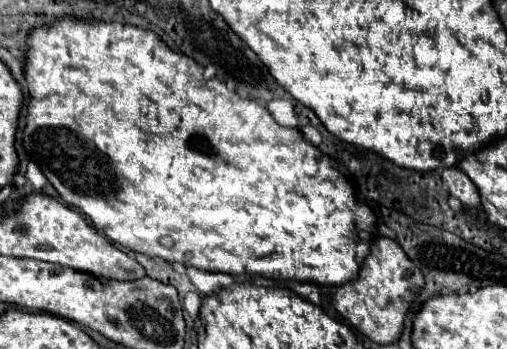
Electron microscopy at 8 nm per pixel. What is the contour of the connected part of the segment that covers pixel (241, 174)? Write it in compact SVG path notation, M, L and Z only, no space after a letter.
M61 17L53 25L31 29L27 37L23 75L29 87L27 123L23 129L23 147L27 155L39 165L39 169L57 189L63 201L83 211L91 219L93 227L105 233L113 243L149 257L231 275L255 273L263 277L309 281L329 287L343 285L357 277L361 261L369 255L371 249L371 243L363 241L357 233L375 233L377 219L373 211L355 197L351 183L331 165L331 159L323 155L315 145L307 143L297 129L281 127L265 107L257 105L251 99L241 99L235 91L229 91L217 77L205 79L203 67L199 63L195 63L191 57L171 51L153 31L107 21Z

